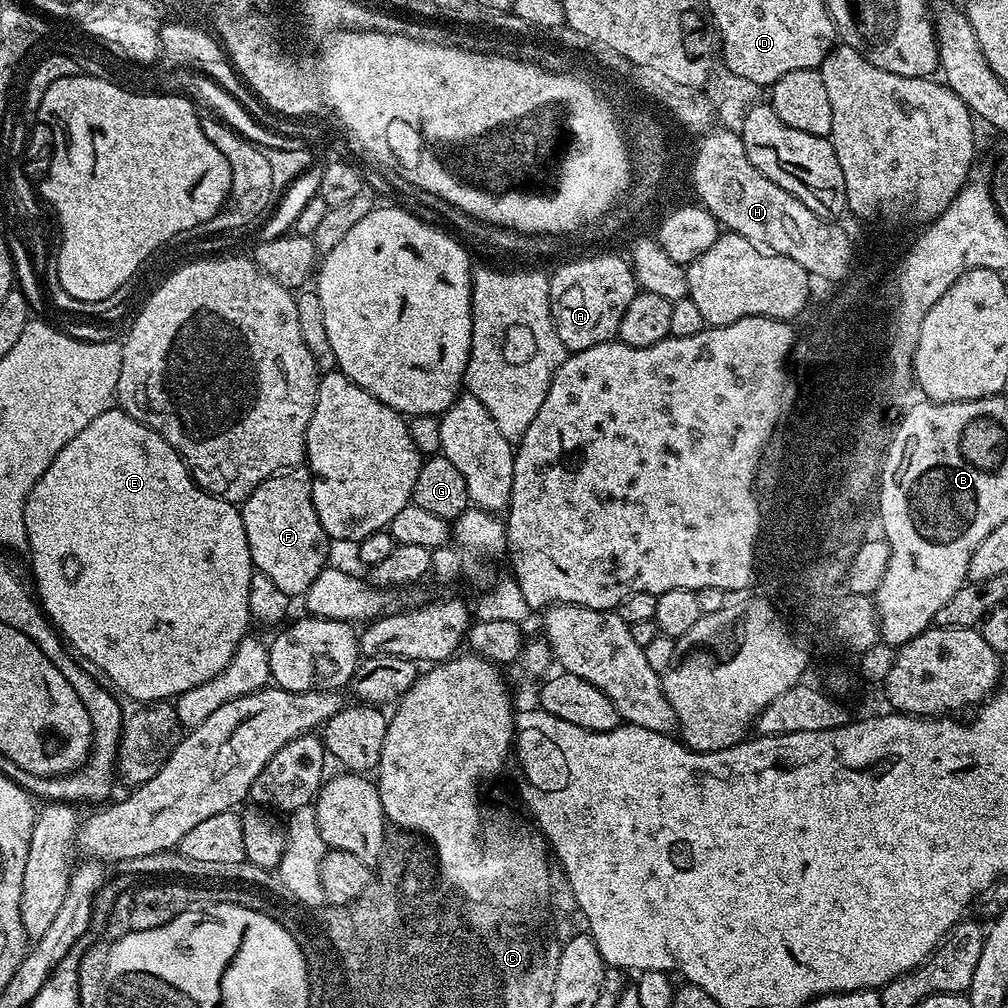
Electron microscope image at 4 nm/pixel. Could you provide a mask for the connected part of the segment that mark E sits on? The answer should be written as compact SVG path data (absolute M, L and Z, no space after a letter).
M113 406L98 414L98 418L94 418L94 422L82 430L82 434L70 438L70 442L58 450L58 458L50 462L42 478L38 478L30 490L24 507L24 521L28 552L32 556L30 571L44 615L55 625L60 636L72 648L76 647L75 651L93 669L101 668L120 687L117 689L130 698L151 702L171 701L186 690L194 690L194 686L202 686L202 682L210 682L210 678L226 670L226 662L234 658L236 645L249 635L250 630L244 627L244 623L253 623L252 615L246 608L246 597L250 594L250 578L254 569L250 546L246 542L246 526L242 526L239 507L228 500L219 500L198 487L188 465L176 453L174 446L170 446L166 438L142 422L130 418L119 407Z

